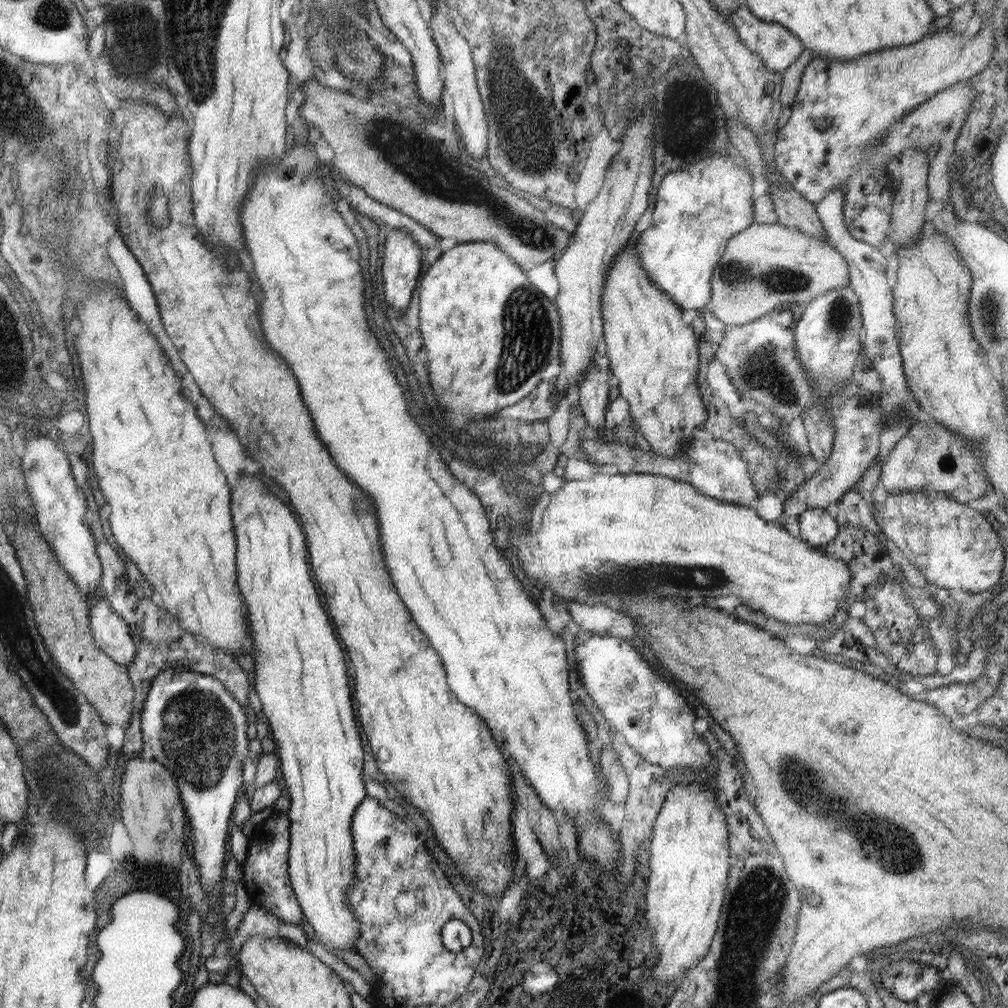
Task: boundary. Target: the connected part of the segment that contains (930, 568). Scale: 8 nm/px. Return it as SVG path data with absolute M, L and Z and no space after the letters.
M892 493L882 506L875 505L874 521L882 536L892 540L936 588L952 588L968 595L982 594L1003 576L1004 549L998 543L998 533L984 514L951 499L946 493Z

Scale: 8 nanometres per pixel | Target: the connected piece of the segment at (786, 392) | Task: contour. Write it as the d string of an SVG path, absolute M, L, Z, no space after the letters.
M792 306L777 308L768 316L763 316L742 328L730 332L728 330L716 350L716 359L724 364L725 372L736 386L740 398L752 398L765 408L765 413L772 413L788 424L794 418L801 417L815 401L813 382L805 374L792 340L792 309L794 311Z

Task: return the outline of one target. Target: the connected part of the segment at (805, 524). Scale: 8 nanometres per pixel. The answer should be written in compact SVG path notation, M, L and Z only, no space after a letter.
M824 508L806 510L799 516L799 536L812 546L823 548L838 534L839 524Z

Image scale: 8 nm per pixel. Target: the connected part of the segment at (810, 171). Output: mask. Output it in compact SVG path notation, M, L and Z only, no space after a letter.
M988 25L974 36L958 35L950 26L943 30L935 30L928 38L908 46L884 49L880 52L865 54L851 61L839 61L814 57L802 73L799 89L794 105L790 106L792 116L785 126L777 130L775 140L775 165L781 174L804 198L813 204L822 202L837 184L845 184L843 215L848 232L856 239L867 242L877 248L883 255L890 256L894 246L888 240L893 231L891 210L894 202L894 179L884 167L875 167L866 159L865 154L871 152L873 140L904 115L914 111L929 98L958 81L968 82L971 76L978 74L988 64L993 53L994 27Z

